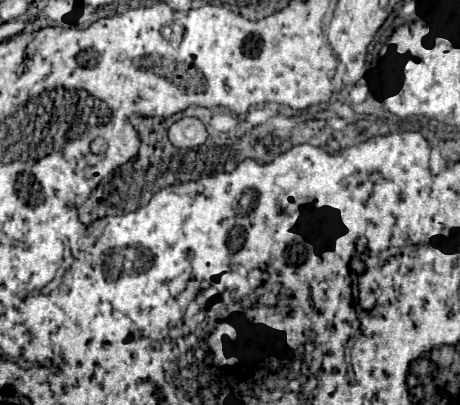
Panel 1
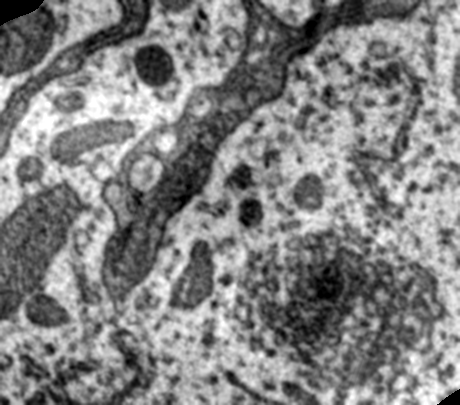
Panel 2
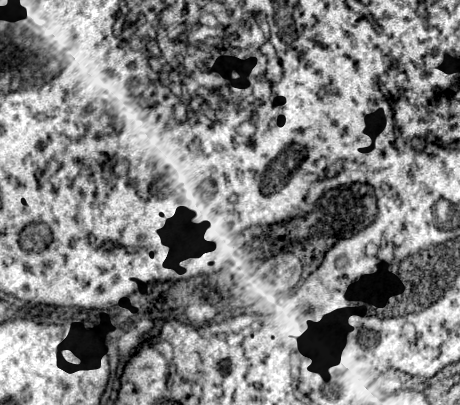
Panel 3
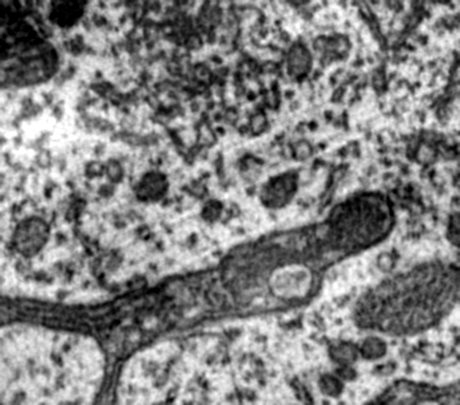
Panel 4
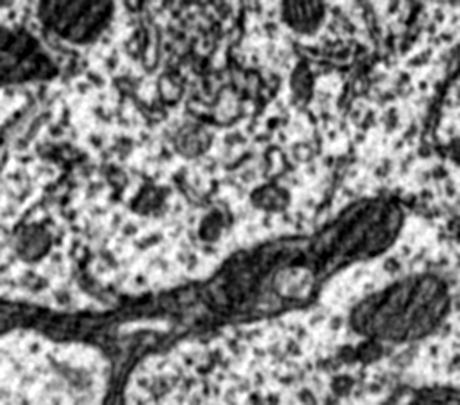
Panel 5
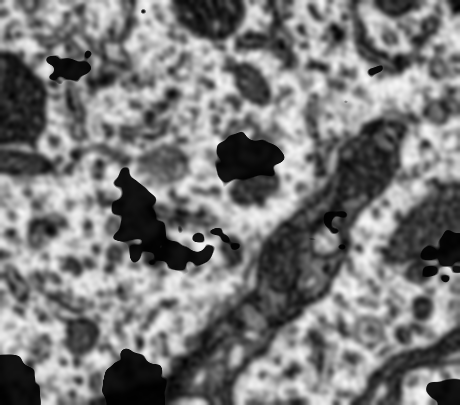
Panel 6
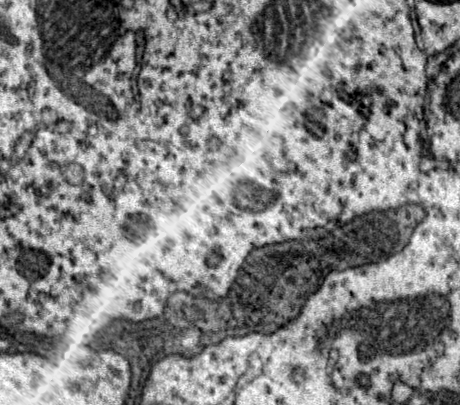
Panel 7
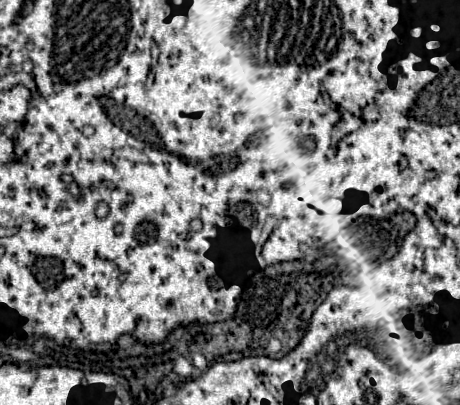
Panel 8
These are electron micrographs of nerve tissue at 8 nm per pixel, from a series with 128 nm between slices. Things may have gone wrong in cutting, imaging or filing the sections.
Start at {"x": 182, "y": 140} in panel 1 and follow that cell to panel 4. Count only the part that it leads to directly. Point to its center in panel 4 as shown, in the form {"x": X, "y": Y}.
{"x": 292, "y": 281}

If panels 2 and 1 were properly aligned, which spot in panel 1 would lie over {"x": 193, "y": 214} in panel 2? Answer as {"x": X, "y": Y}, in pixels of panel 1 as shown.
{"x": 194, "y": 190}

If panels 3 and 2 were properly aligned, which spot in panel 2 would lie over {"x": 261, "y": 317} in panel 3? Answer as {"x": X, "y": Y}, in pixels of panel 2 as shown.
{"x": 151, "y": 123}

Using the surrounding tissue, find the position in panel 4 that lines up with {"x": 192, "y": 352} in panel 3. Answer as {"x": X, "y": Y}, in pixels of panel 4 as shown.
{"x": 185, "y": 345}

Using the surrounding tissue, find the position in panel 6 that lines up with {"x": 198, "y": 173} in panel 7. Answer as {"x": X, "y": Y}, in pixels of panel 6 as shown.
{"x": 187, "y": 183}

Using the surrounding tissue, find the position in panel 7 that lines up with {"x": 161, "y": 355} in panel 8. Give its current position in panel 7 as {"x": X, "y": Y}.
{"x": 161, "y": 341}

